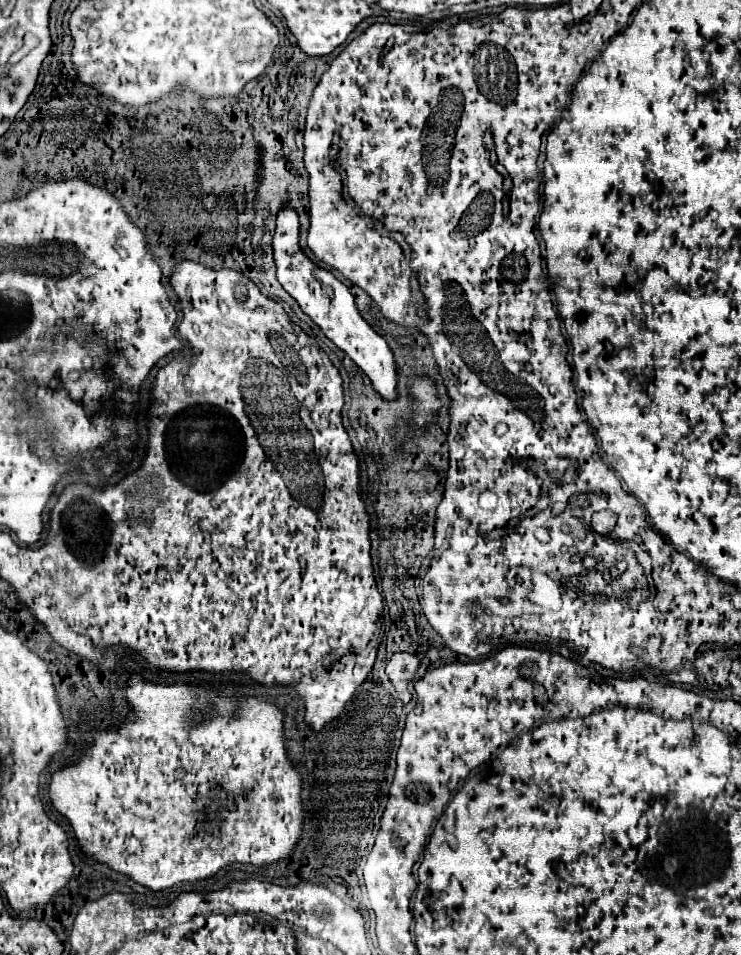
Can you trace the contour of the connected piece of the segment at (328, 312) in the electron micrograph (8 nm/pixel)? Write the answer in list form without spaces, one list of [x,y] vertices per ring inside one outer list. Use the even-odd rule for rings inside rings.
[[[284,208],[278,214],[276,220],[276,234],[272,240],[274,246],[274,260],[278,270],[278,282],[284,286],[284,290],[300,304],[300,308],[324,330],[324,334],[340,348],[344,350],[372,380],[374,390],[388,402],[398,400],[398,366],[394,362],[394,354],[388,348],[386,340],[360,316],[354,296],[350,290],[334,278],[328,270],[318,268],[314,262],[306,258],[298,244],[298,214],[290,208]]]

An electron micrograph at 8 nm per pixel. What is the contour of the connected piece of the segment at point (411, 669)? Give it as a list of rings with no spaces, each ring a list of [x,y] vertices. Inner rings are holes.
[[[398,652],[390,658],[388,666],[386,666],[386,674],[390,678],[390,682],[396,686],[396,690],[406,690],[408,682],[414,678],[416,670],[418,670],[420,662],[418,658],[414,658],[408,652]]]

